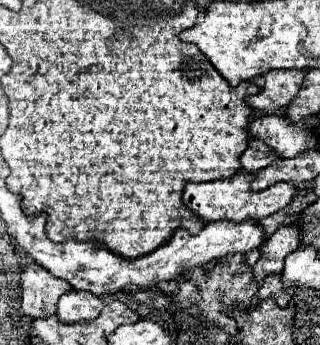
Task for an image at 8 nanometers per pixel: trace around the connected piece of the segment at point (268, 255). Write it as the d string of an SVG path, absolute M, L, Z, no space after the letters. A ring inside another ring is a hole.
M295 223L279 229L267 243L261 247L261 259L253 265L253 279L257 285L263 283L267 275L279 275L283 271L285 257L299 247L299 231Z

